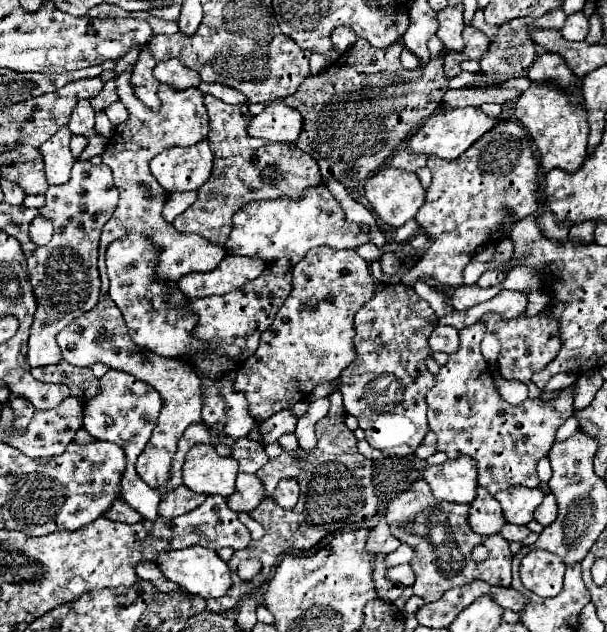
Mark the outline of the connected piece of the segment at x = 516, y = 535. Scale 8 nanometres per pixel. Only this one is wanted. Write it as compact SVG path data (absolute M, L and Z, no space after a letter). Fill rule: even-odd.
M505 525L503 531L501 531L501 535L503 535L509 543L513 543L513 541L523 543L529 533L531 533L531 531L529 531L527 527L521 527L521 525Z

